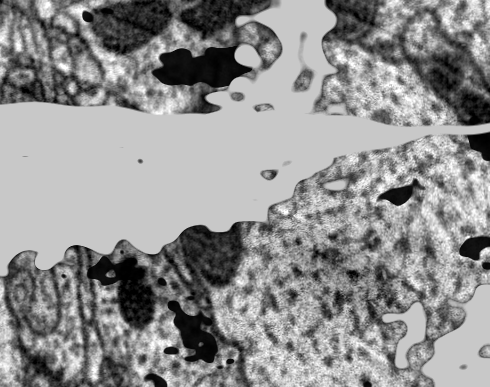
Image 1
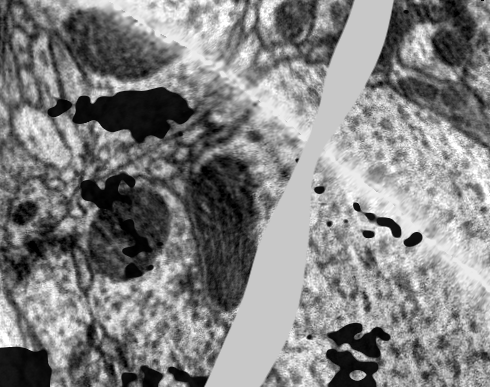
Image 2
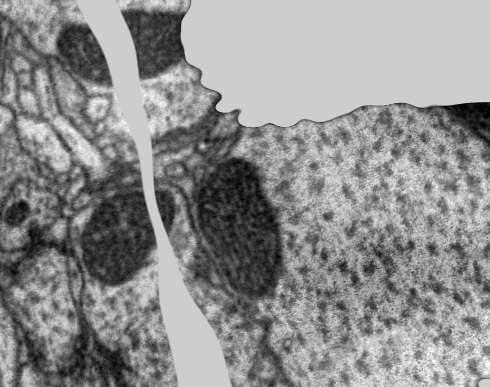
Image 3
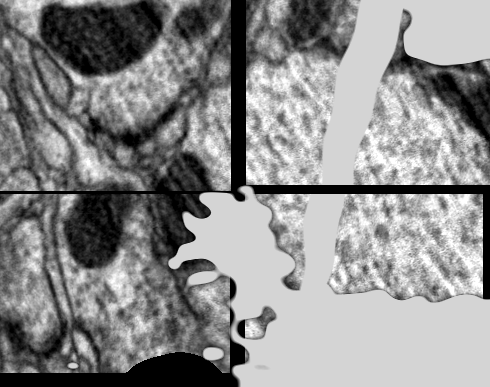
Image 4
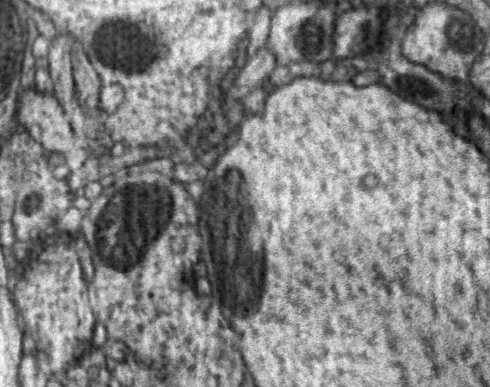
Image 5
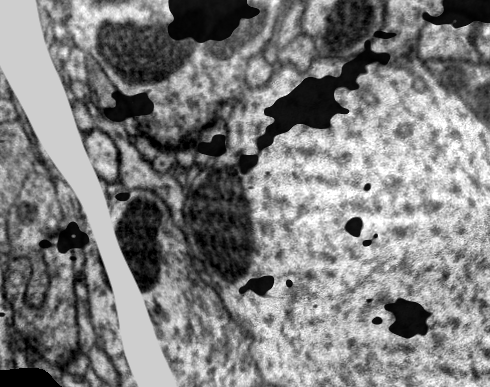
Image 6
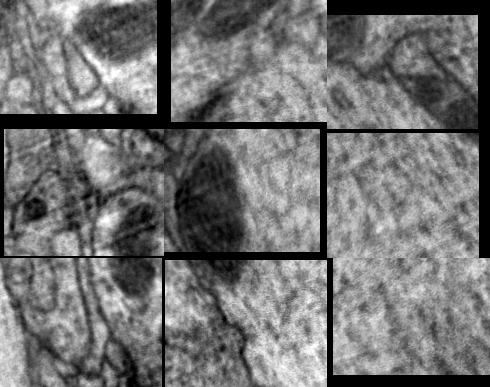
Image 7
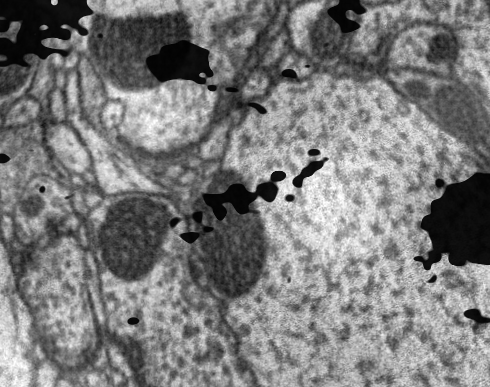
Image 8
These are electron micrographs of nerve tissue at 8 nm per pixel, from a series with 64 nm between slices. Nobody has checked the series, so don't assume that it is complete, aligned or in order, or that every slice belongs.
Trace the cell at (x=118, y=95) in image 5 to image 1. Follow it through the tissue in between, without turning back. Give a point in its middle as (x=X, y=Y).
(x=94, y=99)

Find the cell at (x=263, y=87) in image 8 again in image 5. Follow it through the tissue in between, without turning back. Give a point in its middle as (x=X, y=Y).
(x=254, y=104)

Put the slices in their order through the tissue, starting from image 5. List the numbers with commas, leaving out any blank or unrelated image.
5, 2, 3, 8, 4, 6, 7, 1

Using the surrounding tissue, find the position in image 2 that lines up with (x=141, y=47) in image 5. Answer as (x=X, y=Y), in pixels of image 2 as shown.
(x=144, y=51)

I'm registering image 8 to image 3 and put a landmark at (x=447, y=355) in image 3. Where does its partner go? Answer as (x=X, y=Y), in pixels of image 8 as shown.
(x=427, y=363)

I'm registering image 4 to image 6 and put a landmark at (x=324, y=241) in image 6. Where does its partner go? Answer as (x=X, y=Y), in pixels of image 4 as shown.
(x=286, y=224)

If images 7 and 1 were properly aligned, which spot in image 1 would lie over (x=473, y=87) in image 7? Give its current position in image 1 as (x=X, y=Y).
(x=486, y=68)

